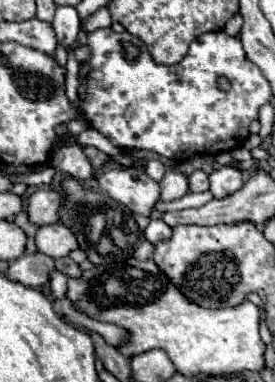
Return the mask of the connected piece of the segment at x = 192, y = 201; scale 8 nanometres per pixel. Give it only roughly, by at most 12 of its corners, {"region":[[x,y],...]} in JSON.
{"region":[[187,193],[171,203],[157,201],[157,211],[179,211],[187,207],[201,207],[213,195]]}

